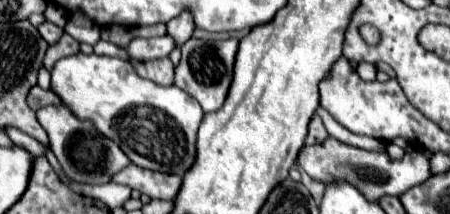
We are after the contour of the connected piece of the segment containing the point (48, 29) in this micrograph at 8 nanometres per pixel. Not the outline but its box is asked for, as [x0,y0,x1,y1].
[38,22,64,44]

